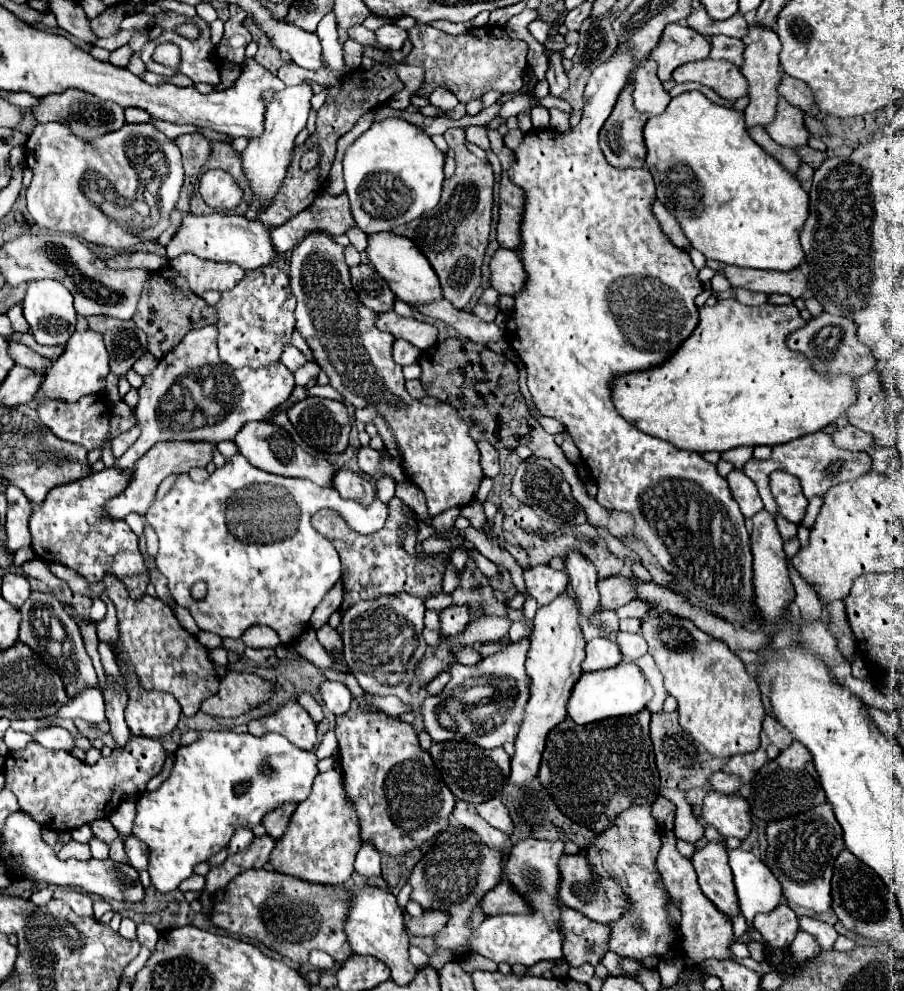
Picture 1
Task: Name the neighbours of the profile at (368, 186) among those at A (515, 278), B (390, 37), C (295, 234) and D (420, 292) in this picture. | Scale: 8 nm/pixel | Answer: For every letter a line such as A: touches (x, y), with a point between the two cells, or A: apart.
A: apart
B: apart
C: touches (349, 208)
D: touches (380, 231)

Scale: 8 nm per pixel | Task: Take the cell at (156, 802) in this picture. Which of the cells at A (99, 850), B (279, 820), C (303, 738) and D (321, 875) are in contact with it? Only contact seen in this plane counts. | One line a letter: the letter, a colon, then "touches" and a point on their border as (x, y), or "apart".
A: apart
B: touches (276, 807)
C: touches (281, 736)
D: touches (310, 790)

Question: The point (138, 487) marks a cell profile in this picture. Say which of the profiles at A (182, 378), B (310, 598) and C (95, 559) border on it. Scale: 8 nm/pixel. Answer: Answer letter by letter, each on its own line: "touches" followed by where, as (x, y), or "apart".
A: touches (174, 439)
B: touches (148, 506)
C: touches (115, 497)

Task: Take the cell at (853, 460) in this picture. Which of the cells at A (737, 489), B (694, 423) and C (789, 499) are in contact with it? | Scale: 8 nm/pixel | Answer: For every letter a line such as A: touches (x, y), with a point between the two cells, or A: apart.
A: touches (756, 487)
B: touches (796, 438)
C: touches (774, 497)

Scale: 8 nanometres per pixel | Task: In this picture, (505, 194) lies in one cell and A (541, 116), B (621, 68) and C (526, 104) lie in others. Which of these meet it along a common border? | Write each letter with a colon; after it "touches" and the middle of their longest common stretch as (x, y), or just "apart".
A: apart
B: touches (522, 206)
C: apart

